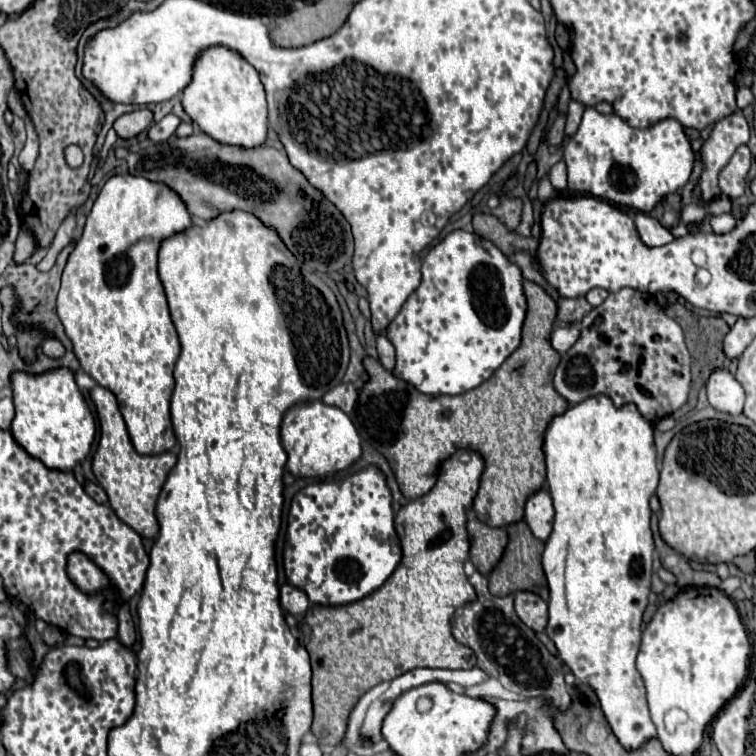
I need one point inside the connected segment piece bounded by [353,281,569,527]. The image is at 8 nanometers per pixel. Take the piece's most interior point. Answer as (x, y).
(505, 418)

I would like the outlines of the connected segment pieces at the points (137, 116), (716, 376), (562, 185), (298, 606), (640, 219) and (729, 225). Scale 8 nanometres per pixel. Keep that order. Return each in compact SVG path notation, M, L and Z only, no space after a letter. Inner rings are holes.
M139 109L139 111L133 111L133 113L127 113L127 115L121 115L113 129L117 131L117 137L119 139L133 139L137 137L141 131L145 131L153 121L153 113L149 109Z
M717 369L711 373L707 381L707 399L709 405L721 413L729 413L729 415L743 413L743 403L745 403L743 387L725 369Z
M563 161L553 165L553 169L549 173L549 181L557 191L565 191L567 189L567 171L565 171L565 163Z
M281 585L281 607L287 613L303 619L309 609L309 599L305 597L305 593L301 593L301 589L293 585Z
M645 213L635 215L635 227L637 227L639 239L647 247L661 247L673 239L669 229L665 229L657 219L653 219L651 215L645 215Z
M725 213L725 215L713 215L711 217L711 227L715 233L729 233L735 227L735 219Z

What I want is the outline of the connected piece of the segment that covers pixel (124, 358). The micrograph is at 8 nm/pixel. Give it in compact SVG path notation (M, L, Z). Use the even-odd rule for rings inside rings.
M133 175L111 177L87 217L77 247L69 255L57 295L57 315L73 343L73 351L83 371L117 397L131 443L141 455L157 455L175 447L169 401L175 387L173 367L179 357L179 341L157 275L157 249L163 239L185 231L189 225L191 215L167 185Z

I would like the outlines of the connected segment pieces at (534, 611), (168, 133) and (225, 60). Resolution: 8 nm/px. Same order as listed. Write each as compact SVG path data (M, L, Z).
M517 593L515 595L515 611L519 619L529 625L533 631L543 631L547 627L547 603L535 593Z
M165 115L159 123L155 123L151 129L149 129L149 139L155 141L155 143L163 143L167 139L171 139L179 127L181 119L177 115Z
M211 47L199 55L193 79L183 91L183 109L203 133L223 145L255 149L267 139L269 121L265 87L257 71L239 53L225 47Z

